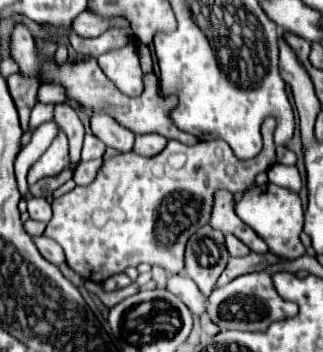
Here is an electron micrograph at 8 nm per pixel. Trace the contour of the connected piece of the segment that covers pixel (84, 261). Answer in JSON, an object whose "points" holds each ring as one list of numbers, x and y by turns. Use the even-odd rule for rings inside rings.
{"points":[[268,116,261,126,264,148,252,160,238,160,224,140,198,142,194,146,186,146,178,140,170,140,168,146,154,158,144,158,134,152,114,156,102,164,92,184,76,186,74,190,52,200,54,216,48,222,44,234,62,246,66,254,66,264,74,272,98,284,114,274,126,272,126,268,130,266,136,268,140,262,148,262,150,266,158,264,172,274,184,272,184,246,188,238,208,222,214,192,218,188,242,188,244,192,252,186,258,172,268,170,276,162,274,142,272,142,274,130,276,130,276,118],[160,206,162,206,162,240,156,240]]}

